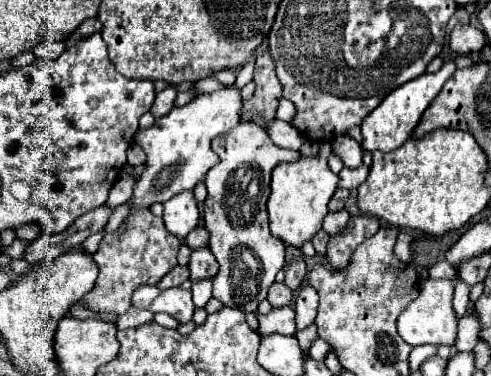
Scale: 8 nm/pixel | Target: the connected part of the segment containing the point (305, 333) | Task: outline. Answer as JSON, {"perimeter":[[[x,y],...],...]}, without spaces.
{"perimeter":[[[311,325],[311,327],[303,329],[303,331],[299,331],[295,337],[299,339],[299,345],[301,345],[301,351],[303,351],[303,359],[309,359],[309,347],[317,339],[317,327]]]}

